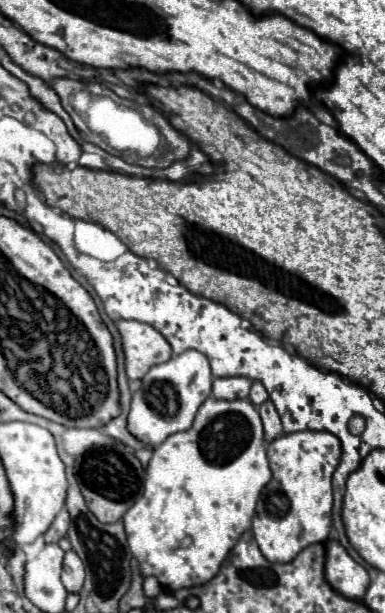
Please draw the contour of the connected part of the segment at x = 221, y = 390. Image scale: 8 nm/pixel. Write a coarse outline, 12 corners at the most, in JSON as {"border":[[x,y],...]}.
{"border":[[216,378],[212,394],[220,400],[248,398],[250,378]]}

